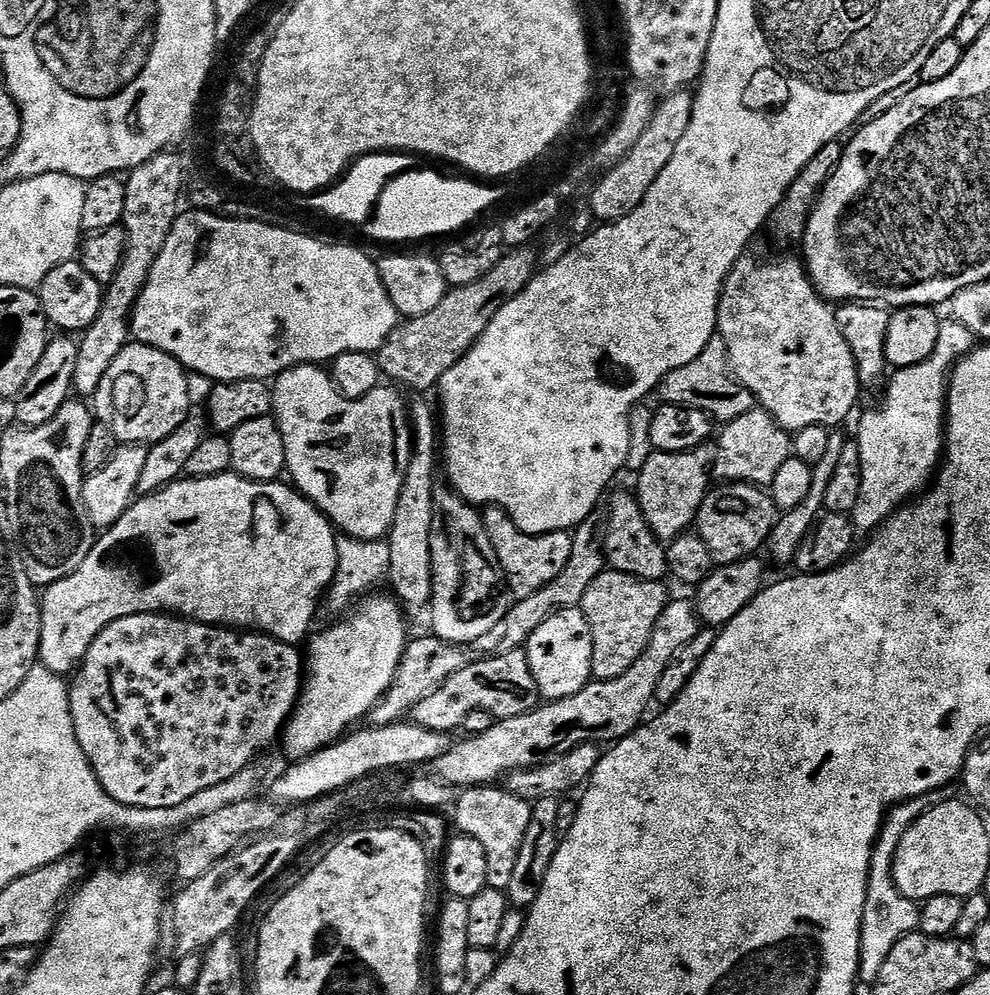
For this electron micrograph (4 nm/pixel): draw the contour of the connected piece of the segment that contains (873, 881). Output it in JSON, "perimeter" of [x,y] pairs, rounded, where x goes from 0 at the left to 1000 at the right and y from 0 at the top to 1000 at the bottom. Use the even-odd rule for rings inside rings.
{"perimeter":[[[953,795],[936,796],[934,800],[928,800],[922,804],[915,804],[911,808],[897,814],[893,822],[893,828],[889,832],[889,840],[881,852],[879,862],[879,874],[877,875],[877,893],[875,894],[875,911],[871,923],[871,935],[869,936],[869,976],[870,982],[884,983],[887,975],[891,975],[891,967],[899,955],[911,942],[926,936],[929,931],[929,915],[926,906],[915,903],[911,894],[903,886],[901,871],[903,870],[903,858],[907,854],[907,846],[919,834],[919,830],[935,814],[939,814],[945,808],[953,808],[956,803]]]}

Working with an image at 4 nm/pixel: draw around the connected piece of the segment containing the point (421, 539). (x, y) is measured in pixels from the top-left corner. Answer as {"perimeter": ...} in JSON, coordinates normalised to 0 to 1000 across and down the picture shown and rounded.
{"perimeter":[[[420,400],[413,405],[413,427],[416,431],[416,452],[414,464],[411,466],[410,480],[407,481],[406,493],[402,498],[402,510],[398,513],[398,525],[390,540],[394,549],[394,573],[390,580],[391,586],[396,586],[395,594],[409,612],[431,612],[436,606],[436,562],[434,561],[434,533],[440,526],[440,466],[442,470],[442,455],[444,452],[444,434],[442,420],[432,405]]]}

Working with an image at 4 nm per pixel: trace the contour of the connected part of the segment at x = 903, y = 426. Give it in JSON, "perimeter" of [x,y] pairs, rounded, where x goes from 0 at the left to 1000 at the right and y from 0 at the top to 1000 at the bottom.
{"perimeter":[[[961,320],[955,321],[947,332],[943,356],[927,368],[906,370],[896,383],[897,395],[893,410],[877,414],[863,435],[871,456],[871,493],[867,509],[859,522],[869,537],[880,537],[926,496],[932,495],[944,479],[954,457],[954,424],[958,400],[958,379],[966,364],[984,349],[984,339],[976,328]]]}

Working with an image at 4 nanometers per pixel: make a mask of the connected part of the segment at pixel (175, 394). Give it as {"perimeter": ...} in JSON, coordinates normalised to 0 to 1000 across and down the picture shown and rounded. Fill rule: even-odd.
{"perimeter":[[[131,344],[115,360],[111,372],[107,372],[107,380],[103,380],[103,388],[99,388],[95,399],[95,418],[100,425],[106,426],[117,437],[121,446],[144,446],[153,448],[164,440],[176,436],[180,428],[192,416],[190,405],[190,374],[172,356],[146,346]]]}

